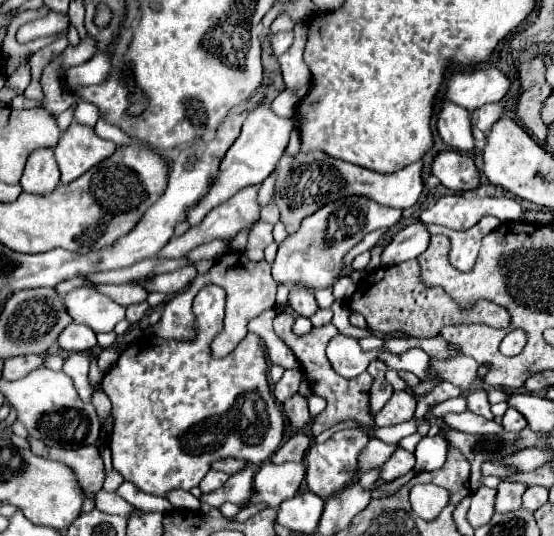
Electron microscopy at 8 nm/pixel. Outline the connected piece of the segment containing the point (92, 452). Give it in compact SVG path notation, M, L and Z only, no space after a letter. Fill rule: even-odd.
M27 438L27 442L37 456L67 464L77 474L77 482L81 484L81 488L85 492L93 494L93 492L101 490L105 470L103 470L103 460L99 456L97 446L83 446L77 450L65 450L65 448L45 446L43 442L37 442L37 438Z

